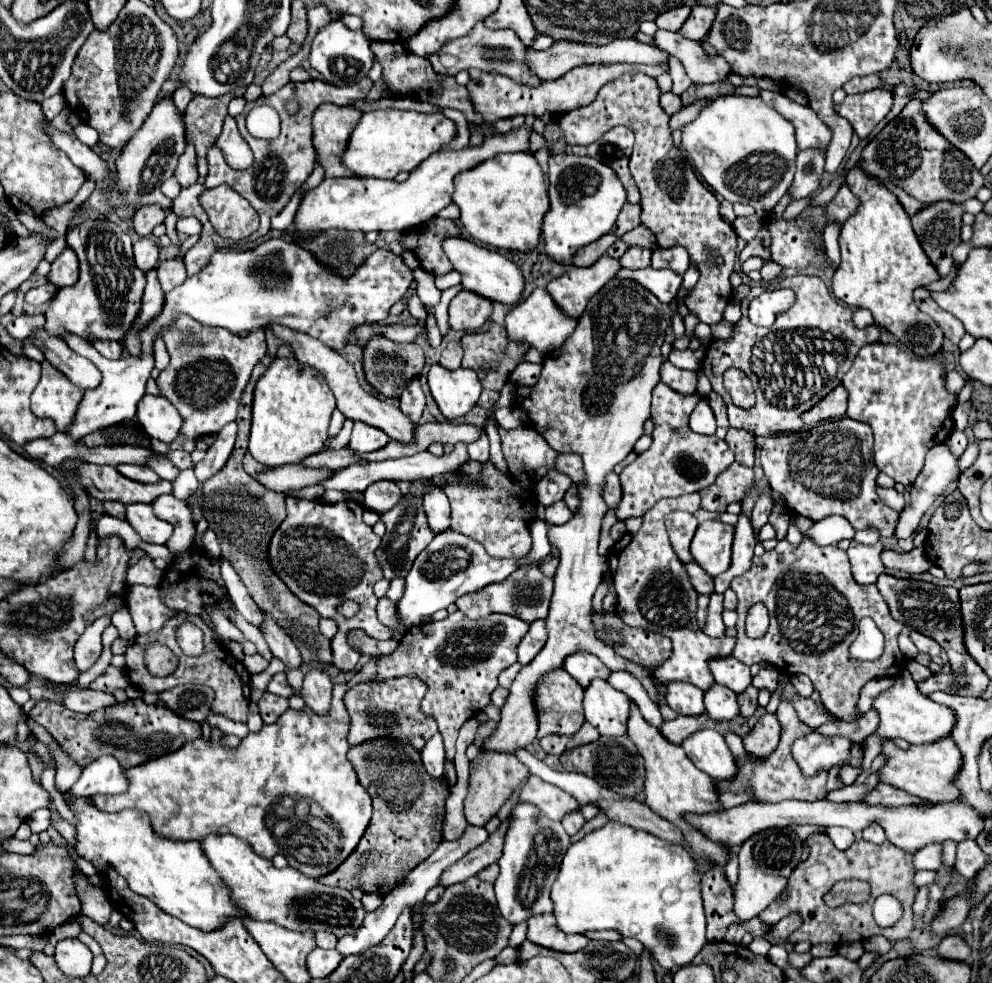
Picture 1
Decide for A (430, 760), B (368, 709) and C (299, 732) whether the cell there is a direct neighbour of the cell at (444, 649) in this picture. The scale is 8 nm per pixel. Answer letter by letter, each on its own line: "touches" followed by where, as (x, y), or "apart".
A: touches (443, 745)
B: touches (428, 715)
C: touches (376, 668)

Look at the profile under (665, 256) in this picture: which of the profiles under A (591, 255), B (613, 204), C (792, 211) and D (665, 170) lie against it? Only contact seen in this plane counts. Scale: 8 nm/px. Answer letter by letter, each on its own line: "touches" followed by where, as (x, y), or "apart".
A: apart
B: apart
C: apart
D: touches (680, 246)

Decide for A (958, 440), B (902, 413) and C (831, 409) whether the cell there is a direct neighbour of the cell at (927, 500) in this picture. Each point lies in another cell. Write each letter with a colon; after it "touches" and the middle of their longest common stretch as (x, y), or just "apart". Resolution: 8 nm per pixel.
A: touches (950, 451)
B: touches (924, 461)
C: apart

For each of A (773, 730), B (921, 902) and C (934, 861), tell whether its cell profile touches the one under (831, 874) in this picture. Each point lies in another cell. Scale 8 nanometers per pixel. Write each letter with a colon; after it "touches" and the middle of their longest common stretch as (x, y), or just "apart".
A: apart
B: touches (912, 905)
C: touches (912, 863)

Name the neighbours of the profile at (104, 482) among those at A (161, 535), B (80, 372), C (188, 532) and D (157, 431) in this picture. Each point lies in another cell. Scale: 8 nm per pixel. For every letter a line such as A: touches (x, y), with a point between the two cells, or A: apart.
A: touches (139, 503)
B: apart
C: touches (161, 495)
D: apart

